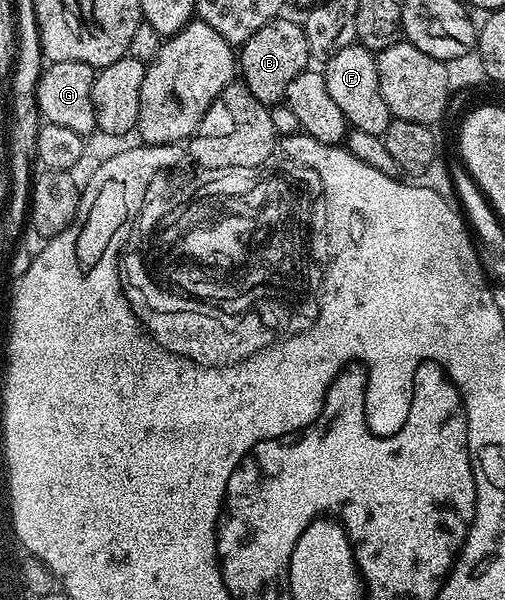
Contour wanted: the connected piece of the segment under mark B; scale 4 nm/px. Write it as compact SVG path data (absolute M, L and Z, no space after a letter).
M276 18L261 26L261 30L246 40L237 52L241 83L249 90L249 94L253 94L253 98L257 98L257 102L268 106L286 101L289 84L293 78L297 78L297 74L308 71L313 60L304 25L299 20L283 19Z

